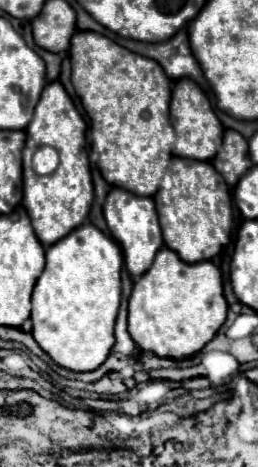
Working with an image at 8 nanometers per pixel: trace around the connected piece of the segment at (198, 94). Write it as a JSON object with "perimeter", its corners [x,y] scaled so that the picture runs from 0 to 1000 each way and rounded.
{"perimeter":[[[698,169],[674,178],[667,195],[667,216],[659,216],[659,255],[674,268],[682,302],[674,302],[674,332],[713,336],[713,340],[767,340],[767,345],[822,345],[845,306],[860,306],[868,276],[829,246],[806,208],[783,199],[783,191],[736,173],[736,169]]]}

